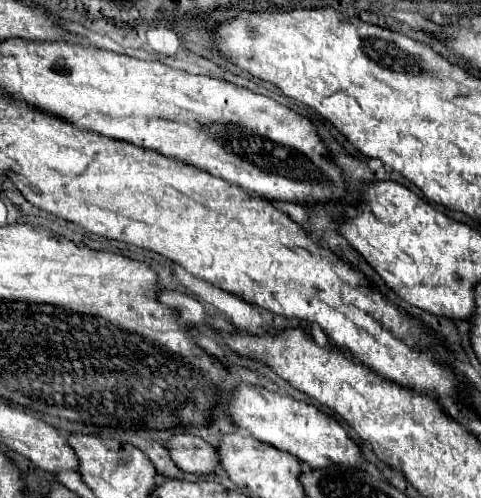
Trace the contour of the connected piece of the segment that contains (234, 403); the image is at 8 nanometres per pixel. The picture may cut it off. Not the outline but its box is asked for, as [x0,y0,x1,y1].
[226,384,362,468]

